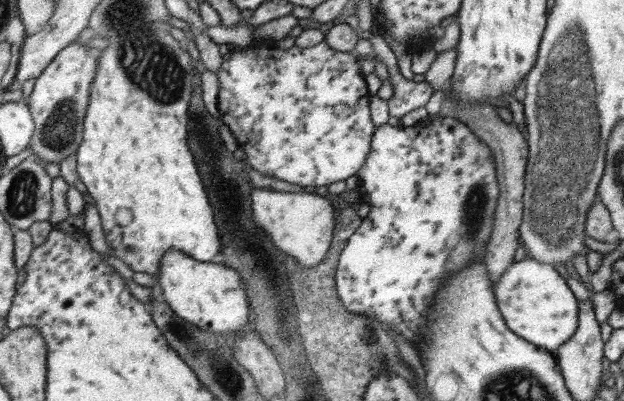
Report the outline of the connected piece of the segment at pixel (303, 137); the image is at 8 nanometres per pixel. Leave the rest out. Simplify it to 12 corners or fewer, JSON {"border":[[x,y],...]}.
{"border":[[256,40],[218,107],[246,164],[358,175],[376,132],[360,58]]}

